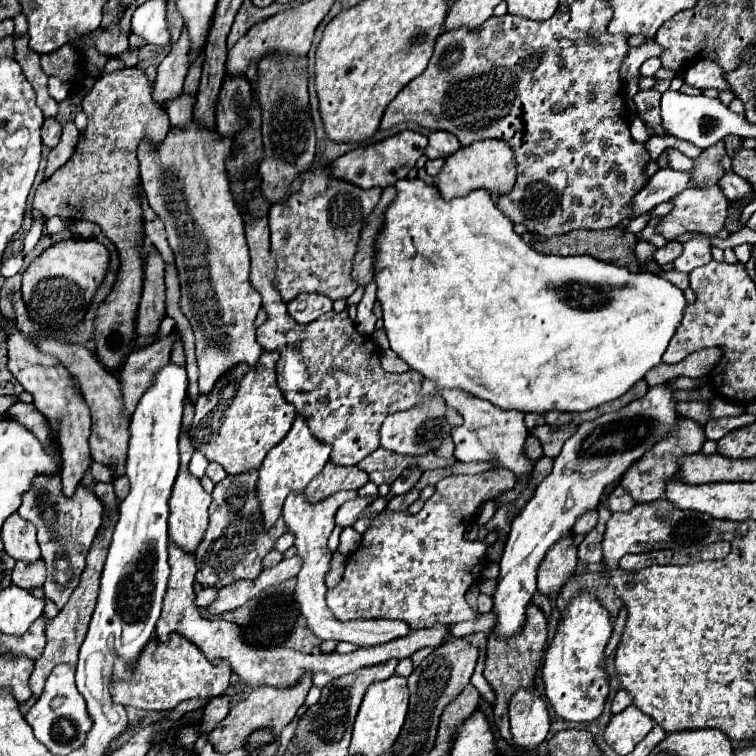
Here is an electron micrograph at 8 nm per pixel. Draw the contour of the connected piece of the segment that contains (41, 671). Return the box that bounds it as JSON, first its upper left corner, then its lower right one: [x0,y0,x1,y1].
[29,515,117,699]

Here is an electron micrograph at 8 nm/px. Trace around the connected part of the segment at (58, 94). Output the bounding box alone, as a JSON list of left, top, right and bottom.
[49,77,69,101]

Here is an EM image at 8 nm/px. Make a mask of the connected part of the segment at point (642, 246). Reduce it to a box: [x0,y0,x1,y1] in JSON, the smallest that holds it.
[635,241,657,265]

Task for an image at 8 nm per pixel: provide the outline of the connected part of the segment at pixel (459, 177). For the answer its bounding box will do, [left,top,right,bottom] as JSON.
[435,139,515,201]

